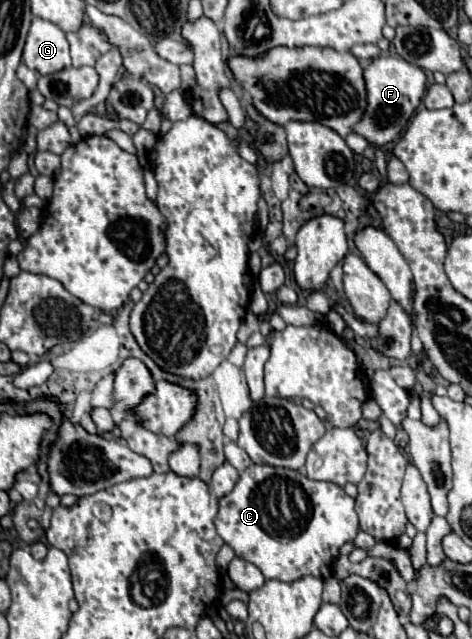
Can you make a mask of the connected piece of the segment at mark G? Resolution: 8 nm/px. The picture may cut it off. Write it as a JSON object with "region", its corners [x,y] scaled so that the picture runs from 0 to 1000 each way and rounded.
{"region":[[[72,27],[47,95],[85,117],[148,105],[148,70],[136,49],[97,30]]]}

